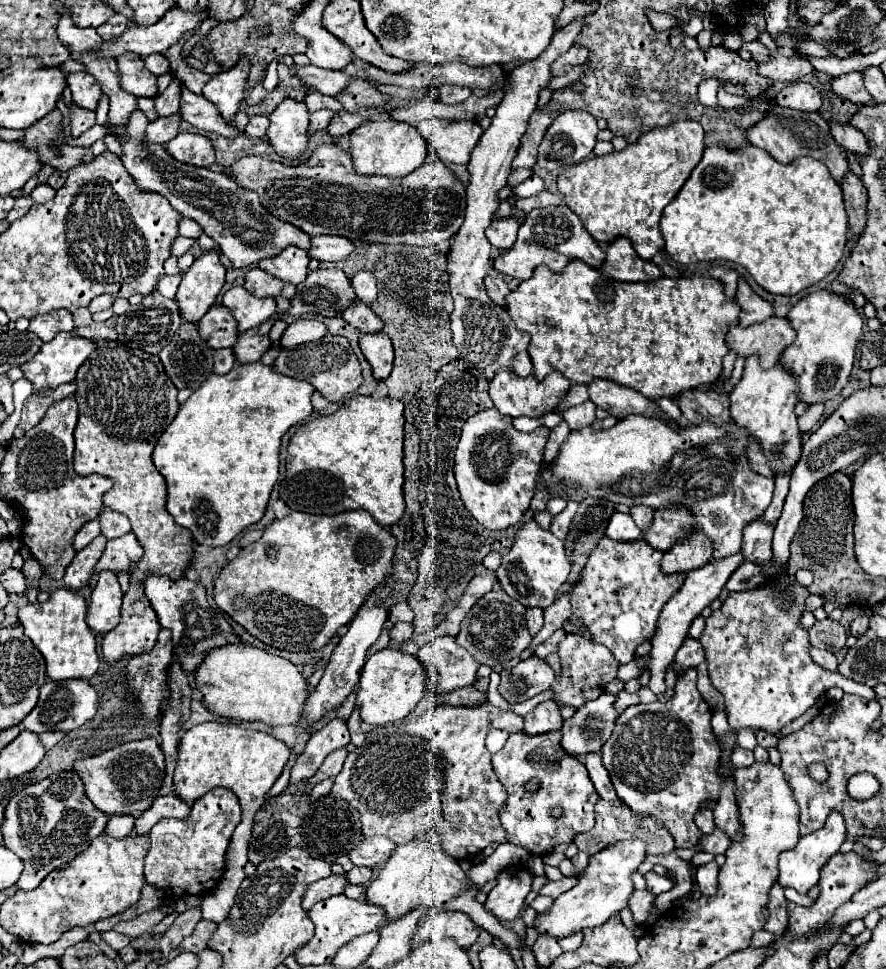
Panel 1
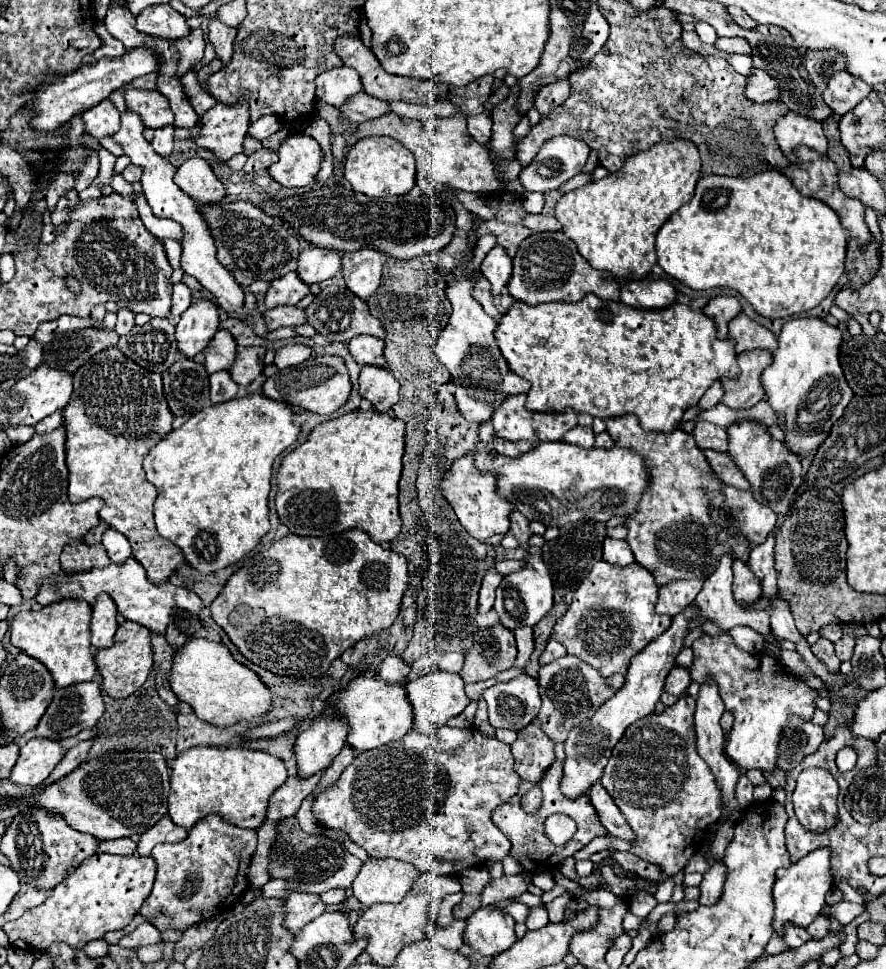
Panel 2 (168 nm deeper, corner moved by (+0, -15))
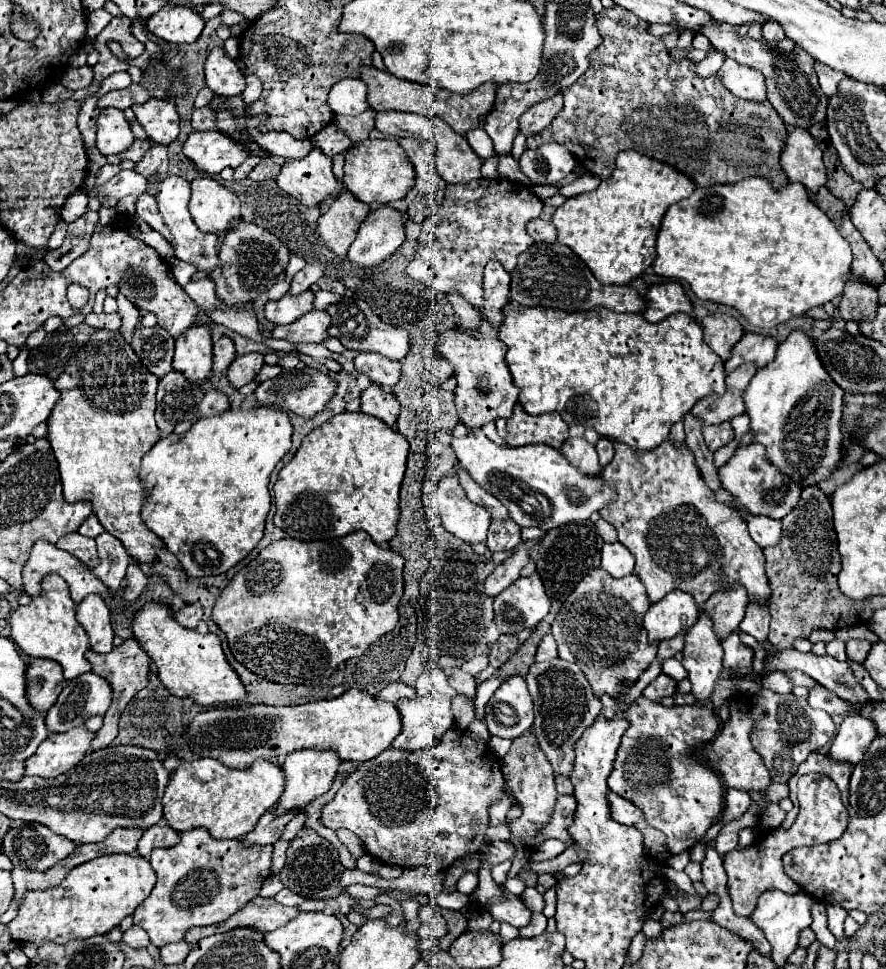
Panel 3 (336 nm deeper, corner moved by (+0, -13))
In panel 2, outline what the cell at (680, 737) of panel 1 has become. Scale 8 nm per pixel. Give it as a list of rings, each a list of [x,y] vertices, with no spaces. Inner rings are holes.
[[[683,695],[661,715],[647,715],[629,725],[617,747],[613,747],[609,763],[601,777],[601,785],[613,797],[615,805],[621,809],[635,833],[635,839],[631,841],[633,855],[659,865],[667,875],[683,871],[687,861],[701,849],[705,829],[721,817],[721,799],[715,777],[707,763],[697,755],[693,743],[693,713],[695,699],[691,695]]]

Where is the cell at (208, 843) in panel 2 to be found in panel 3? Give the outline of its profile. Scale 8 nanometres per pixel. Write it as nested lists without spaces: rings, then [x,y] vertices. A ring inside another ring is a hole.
[[[191,829],[181,833],[181,841],[169,849],[155,849],[149,857],[153,871],[157,873],[157,883],[151,895],[137,907],[133,913],[135,923],[149,933],[153,945],[163,947],[185,937],[185,931],[197,925],[215,925],[229,919],[233,913],[243,909],[251,899],[255,899],[261,891],[263,881],[271,875],[271,845],[257,845],[253,849],[245,849],[237,839],[213,839],[207,829]]]

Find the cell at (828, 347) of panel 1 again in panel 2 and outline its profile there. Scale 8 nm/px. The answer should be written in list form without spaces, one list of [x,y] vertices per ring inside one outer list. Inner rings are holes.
[[[799,317],[783,325],[777,343],[779,347],[773,351],[773,365],[763,371],[761,383],[765,387],[767,403],[783,417],[787,447],[801,457],[815,451],[825,441],[833,423],[853,399],[853,391],[847,385],[839,361],[843,331],[819,317]]]

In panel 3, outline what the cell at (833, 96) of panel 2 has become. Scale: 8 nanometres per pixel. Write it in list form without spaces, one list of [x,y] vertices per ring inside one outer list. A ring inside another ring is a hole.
[[[815,61],[815,73],[817,73],[819,85],[827,97],[833,97],[833,93],[837,93],[837,83],[845,77],[845,73],[839,73],[833,67],[821,65],[819,61]]]

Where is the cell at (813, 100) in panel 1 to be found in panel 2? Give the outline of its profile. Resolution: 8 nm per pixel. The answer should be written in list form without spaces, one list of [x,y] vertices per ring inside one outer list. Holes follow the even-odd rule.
[[[793,111],[777,119],[775,137],[789,161],[795,161],[793,149],[799,145],[807,145],[819,153],[827,151],[827,139],[823,133],[823,125],[817,119],[811,119],[811,117],[793,113]]]

